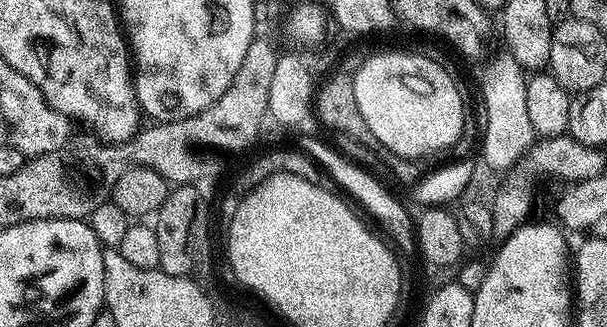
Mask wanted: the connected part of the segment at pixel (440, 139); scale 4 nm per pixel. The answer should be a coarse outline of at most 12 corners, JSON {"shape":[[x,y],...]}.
{"shape":[[422,53],[367,55],[357,109],[402,159],[462,137],[459,83]]}

